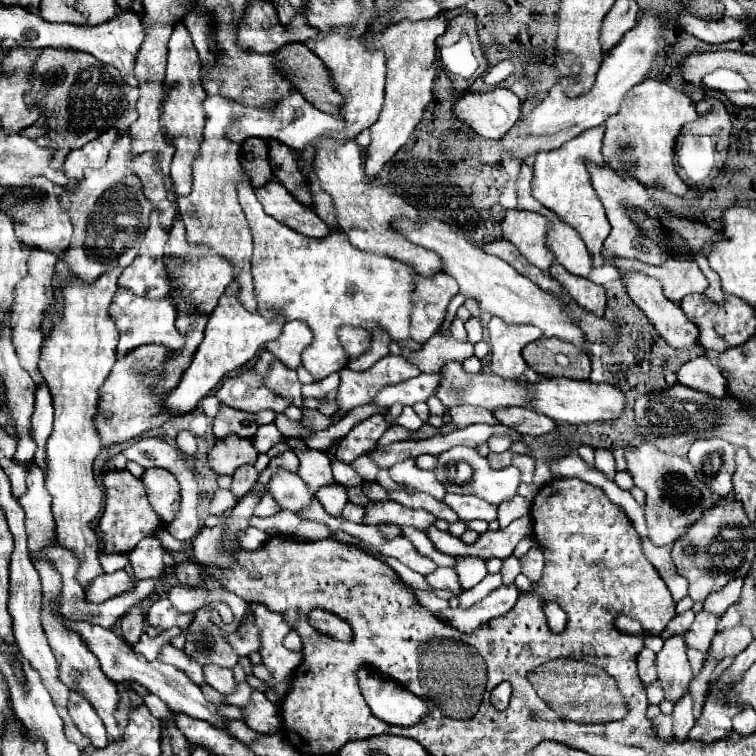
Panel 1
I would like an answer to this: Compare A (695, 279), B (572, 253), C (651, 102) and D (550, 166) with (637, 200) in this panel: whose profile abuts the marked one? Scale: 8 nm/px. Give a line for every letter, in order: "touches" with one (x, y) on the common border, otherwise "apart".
A: touches (639, 260)
B: apart
C: touches (625, 177)
D: touches (599, 199)

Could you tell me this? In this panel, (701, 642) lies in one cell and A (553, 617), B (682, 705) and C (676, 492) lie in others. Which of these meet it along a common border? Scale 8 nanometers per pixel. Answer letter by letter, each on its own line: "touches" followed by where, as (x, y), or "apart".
A: apart
B: apart
C: apart

